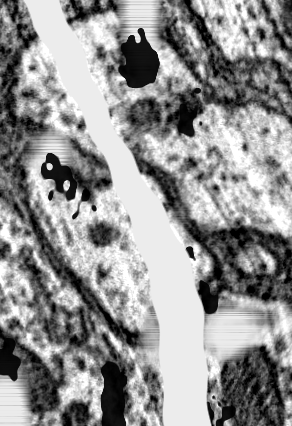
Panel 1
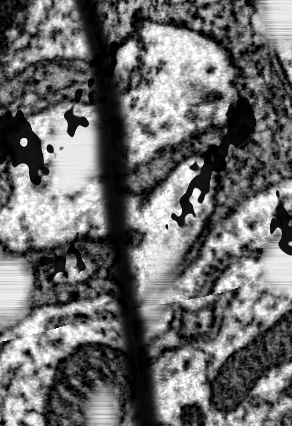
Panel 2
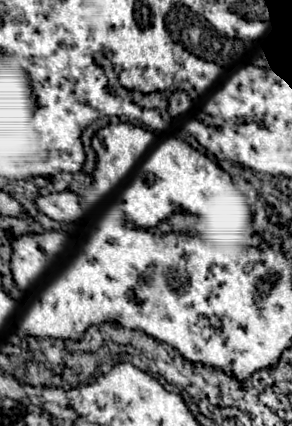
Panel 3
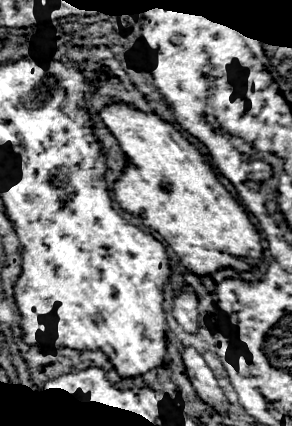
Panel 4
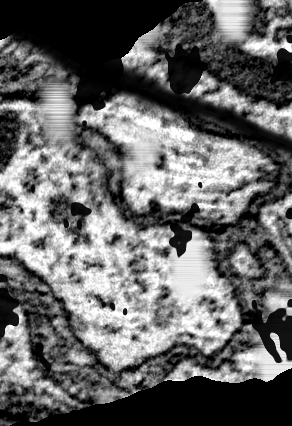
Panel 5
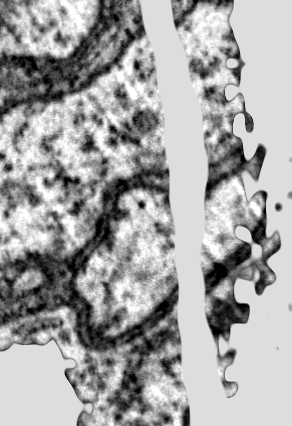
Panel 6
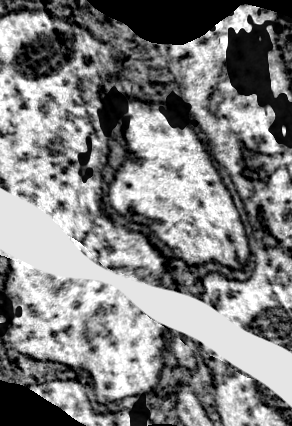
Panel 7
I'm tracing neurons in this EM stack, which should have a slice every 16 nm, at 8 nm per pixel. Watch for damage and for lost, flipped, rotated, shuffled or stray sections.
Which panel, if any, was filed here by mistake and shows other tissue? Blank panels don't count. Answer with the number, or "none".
none

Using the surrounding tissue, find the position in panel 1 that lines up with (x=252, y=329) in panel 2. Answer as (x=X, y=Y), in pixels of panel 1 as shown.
(x=18, y=331)

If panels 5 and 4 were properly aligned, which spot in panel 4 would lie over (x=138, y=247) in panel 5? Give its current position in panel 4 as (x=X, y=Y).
(x=114, y=237)

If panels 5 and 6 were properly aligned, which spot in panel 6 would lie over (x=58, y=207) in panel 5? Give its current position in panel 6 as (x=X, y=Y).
(x=147, y=120)

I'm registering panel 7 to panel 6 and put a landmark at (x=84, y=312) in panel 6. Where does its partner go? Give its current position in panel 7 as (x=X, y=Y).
(x=217, y=264)

